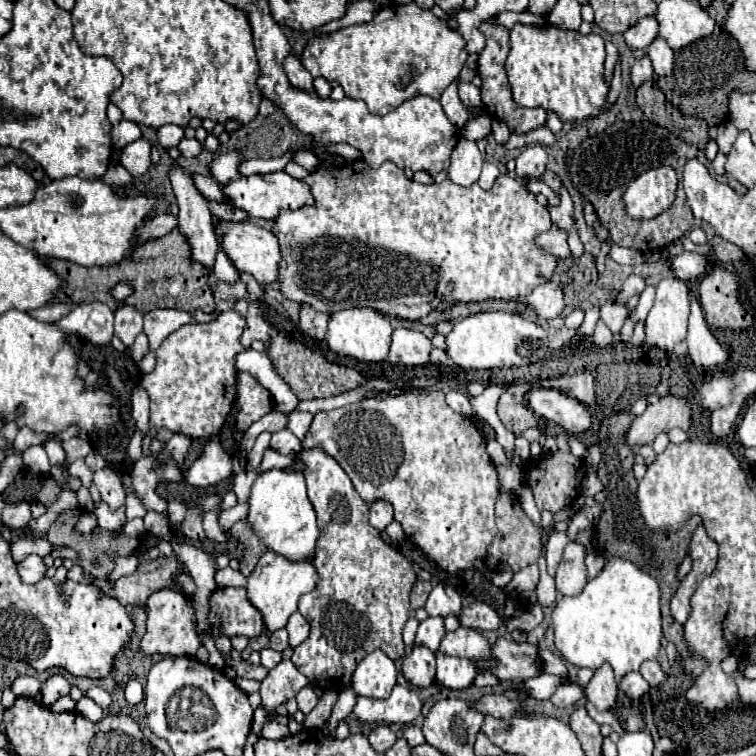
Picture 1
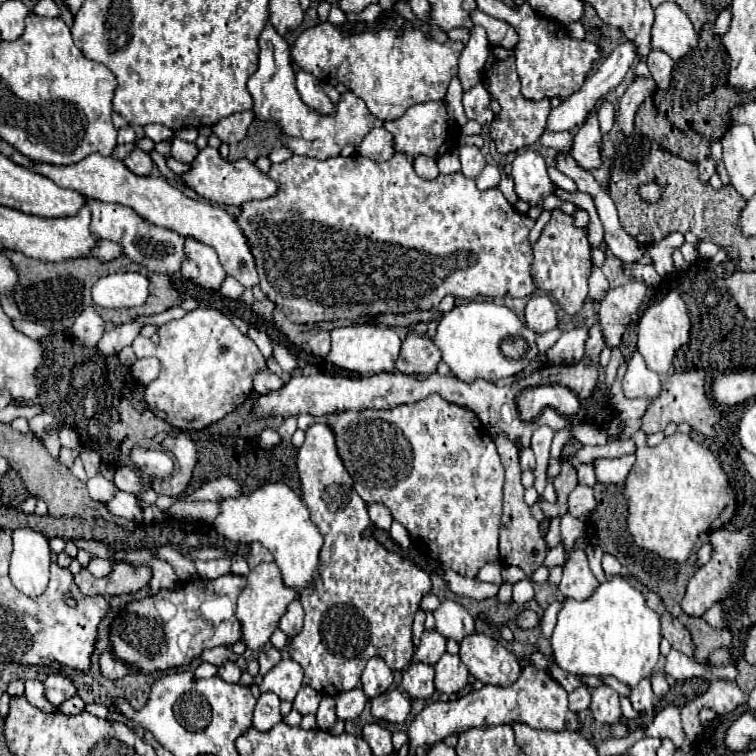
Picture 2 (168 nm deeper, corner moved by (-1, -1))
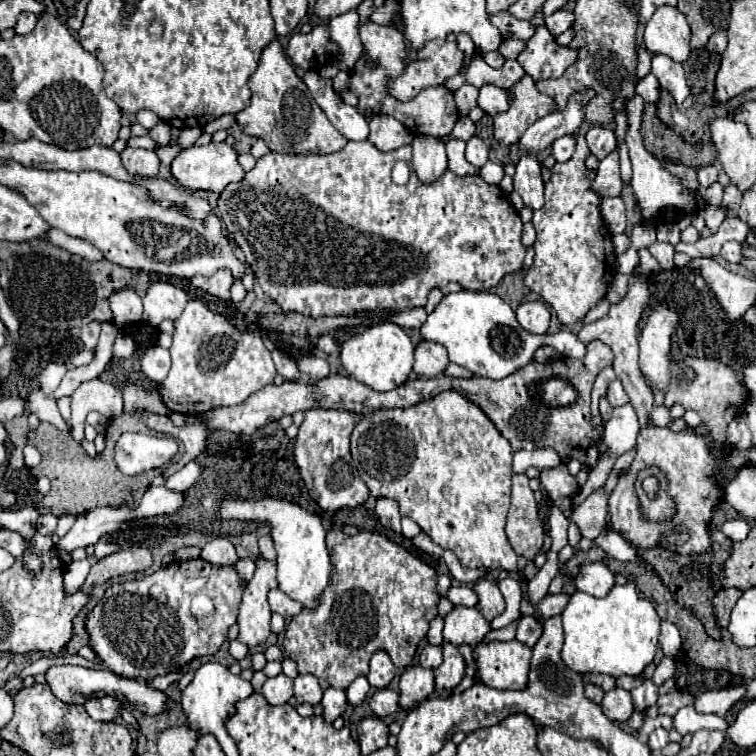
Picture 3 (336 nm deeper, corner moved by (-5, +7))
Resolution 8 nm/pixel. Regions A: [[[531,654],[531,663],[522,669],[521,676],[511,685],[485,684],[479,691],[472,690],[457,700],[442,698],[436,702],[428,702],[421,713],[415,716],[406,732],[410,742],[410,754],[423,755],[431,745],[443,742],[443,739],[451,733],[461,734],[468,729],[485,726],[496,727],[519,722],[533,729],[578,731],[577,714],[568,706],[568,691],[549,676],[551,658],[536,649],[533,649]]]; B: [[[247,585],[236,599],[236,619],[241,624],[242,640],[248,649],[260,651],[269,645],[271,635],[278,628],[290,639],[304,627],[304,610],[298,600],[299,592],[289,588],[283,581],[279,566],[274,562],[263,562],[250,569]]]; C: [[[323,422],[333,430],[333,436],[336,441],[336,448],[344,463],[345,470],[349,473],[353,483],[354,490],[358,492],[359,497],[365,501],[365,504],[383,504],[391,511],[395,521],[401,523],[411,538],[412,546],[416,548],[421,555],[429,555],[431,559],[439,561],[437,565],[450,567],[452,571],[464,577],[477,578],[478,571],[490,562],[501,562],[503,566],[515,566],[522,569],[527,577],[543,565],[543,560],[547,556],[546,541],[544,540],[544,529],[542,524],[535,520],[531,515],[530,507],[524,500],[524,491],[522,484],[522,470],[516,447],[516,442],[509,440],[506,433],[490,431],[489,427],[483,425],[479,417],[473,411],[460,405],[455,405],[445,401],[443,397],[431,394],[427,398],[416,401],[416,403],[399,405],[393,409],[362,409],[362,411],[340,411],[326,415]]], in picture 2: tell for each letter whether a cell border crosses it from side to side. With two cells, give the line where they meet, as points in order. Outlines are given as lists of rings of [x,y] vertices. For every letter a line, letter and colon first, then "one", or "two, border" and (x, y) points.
A: one
B: two, border (297, 599), (295, 598), (286, 607), (278, 620), (278, 627)
C: two, border (491, 431), (490, 437), (503, 468), (502, 505), (497, 537), (500, 561)

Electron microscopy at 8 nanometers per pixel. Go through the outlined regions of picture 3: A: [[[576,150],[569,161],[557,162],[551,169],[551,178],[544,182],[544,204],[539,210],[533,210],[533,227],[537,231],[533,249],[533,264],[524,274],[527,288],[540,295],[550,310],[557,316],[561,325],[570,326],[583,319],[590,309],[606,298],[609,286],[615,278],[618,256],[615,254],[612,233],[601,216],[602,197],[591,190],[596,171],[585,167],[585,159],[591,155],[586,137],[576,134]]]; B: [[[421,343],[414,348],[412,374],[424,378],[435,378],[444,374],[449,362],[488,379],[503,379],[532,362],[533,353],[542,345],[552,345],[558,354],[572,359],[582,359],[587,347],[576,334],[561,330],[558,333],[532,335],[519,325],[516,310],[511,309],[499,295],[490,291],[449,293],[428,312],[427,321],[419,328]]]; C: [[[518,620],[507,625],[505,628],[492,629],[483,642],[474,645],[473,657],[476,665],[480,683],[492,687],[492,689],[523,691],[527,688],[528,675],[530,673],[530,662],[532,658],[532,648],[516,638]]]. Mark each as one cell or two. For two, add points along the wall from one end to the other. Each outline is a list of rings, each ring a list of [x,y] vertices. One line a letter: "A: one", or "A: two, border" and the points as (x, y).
A: one
B: two, border (423, 340), (438, 342), (446, 350), (447, 358), (450, 361)
C: two, border (515, 638), (505, 641), (493, 640), (483, 642)

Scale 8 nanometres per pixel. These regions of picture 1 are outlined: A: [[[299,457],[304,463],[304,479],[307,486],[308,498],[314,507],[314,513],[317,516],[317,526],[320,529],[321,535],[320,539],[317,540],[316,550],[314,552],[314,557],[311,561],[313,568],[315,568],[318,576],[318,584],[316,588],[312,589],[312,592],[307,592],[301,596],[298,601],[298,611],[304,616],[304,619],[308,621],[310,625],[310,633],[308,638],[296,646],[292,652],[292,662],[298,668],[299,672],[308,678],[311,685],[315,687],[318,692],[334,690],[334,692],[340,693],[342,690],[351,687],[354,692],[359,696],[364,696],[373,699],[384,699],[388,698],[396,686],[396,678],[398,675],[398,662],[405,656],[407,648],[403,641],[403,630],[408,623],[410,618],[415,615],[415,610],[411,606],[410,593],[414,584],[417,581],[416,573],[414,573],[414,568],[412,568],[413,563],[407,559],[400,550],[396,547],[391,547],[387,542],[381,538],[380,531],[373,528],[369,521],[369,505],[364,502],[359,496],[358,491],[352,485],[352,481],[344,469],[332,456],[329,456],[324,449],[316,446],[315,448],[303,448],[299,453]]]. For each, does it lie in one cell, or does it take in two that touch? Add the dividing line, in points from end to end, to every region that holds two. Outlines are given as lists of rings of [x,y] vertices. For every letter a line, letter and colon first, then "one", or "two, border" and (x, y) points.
A: two, border (397, 664), (380, 649), (373, 649), (355, 667), (351, 676), (351, 686)

